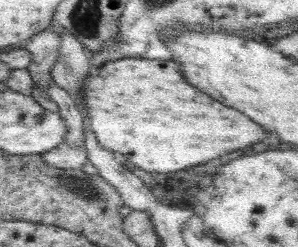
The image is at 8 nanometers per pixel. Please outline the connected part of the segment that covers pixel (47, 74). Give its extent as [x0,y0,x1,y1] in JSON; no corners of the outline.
[24,30,60,90]

